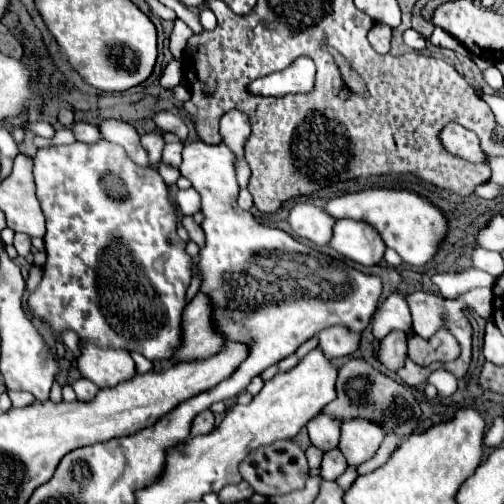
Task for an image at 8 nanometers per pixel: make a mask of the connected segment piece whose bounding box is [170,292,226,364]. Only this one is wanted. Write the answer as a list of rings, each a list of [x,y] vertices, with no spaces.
[[[198,292],[194,300],[186,306],[182,318],[182,334],[182,346],[176,350],[170,364],[182,360],[210,358],[212,354],[222,350],[226,338],[216,332],[216,326],[212,322],[212,302],[208,294]]]

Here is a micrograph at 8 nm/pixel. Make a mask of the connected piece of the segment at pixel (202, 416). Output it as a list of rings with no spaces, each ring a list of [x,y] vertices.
[[[204,410],[200,412],[194,422],[192,422],[192,430],[190,430],[190,436],[196,436],[196,434],[208,434],[214,430],[214,414],[210,410]]]

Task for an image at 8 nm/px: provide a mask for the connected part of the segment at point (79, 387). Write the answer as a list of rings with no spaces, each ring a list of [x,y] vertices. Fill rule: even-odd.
[[[78,378],[78,380],[74,380],[74,382],[72,382],[72,388],[74,388],[78,400],[82,400],[82,402],[92,400],[92,398],[96,396],[96,392],[100,390],[94,382],[90,382],[90,380],[86,380],[86,378]]]

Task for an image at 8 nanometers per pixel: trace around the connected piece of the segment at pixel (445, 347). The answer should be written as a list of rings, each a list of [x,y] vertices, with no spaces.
[[[441,328],[428,340],[420,336],[410,336],[408,340],[408,356],[420,366],[428,366],[432,362],[453,361],[460,352],[459,343],[446,328]]]

